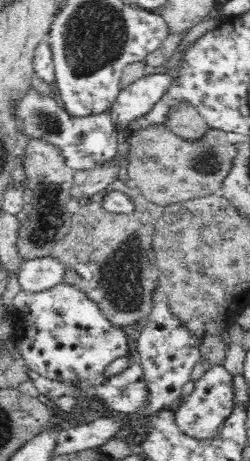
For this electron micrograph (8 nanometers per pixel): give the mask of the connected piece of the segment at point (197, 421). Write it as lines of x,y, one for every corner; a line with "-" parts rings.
214,364
200,379
195,381
194,389
187,395
183,404
175,412
176,425
182,433
194,439
214,439
218,427
226,421
234,409
234,376
221,364

